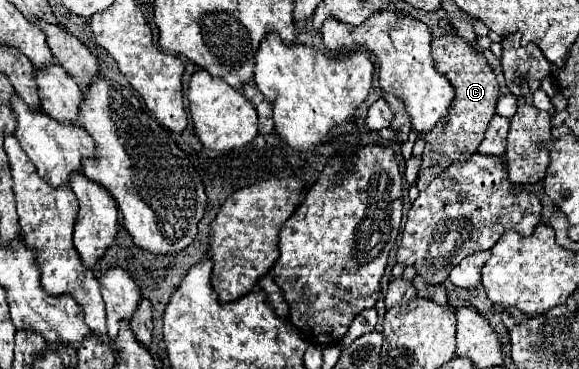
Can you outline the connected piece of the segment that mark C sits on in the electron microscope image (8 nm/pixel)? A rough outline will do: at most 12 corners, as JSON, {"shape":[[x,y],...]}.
{"shape":[[459,35],[431,41],[455,99],[425,137],[423,191],[467,161],[495,115],[499,85]]}

